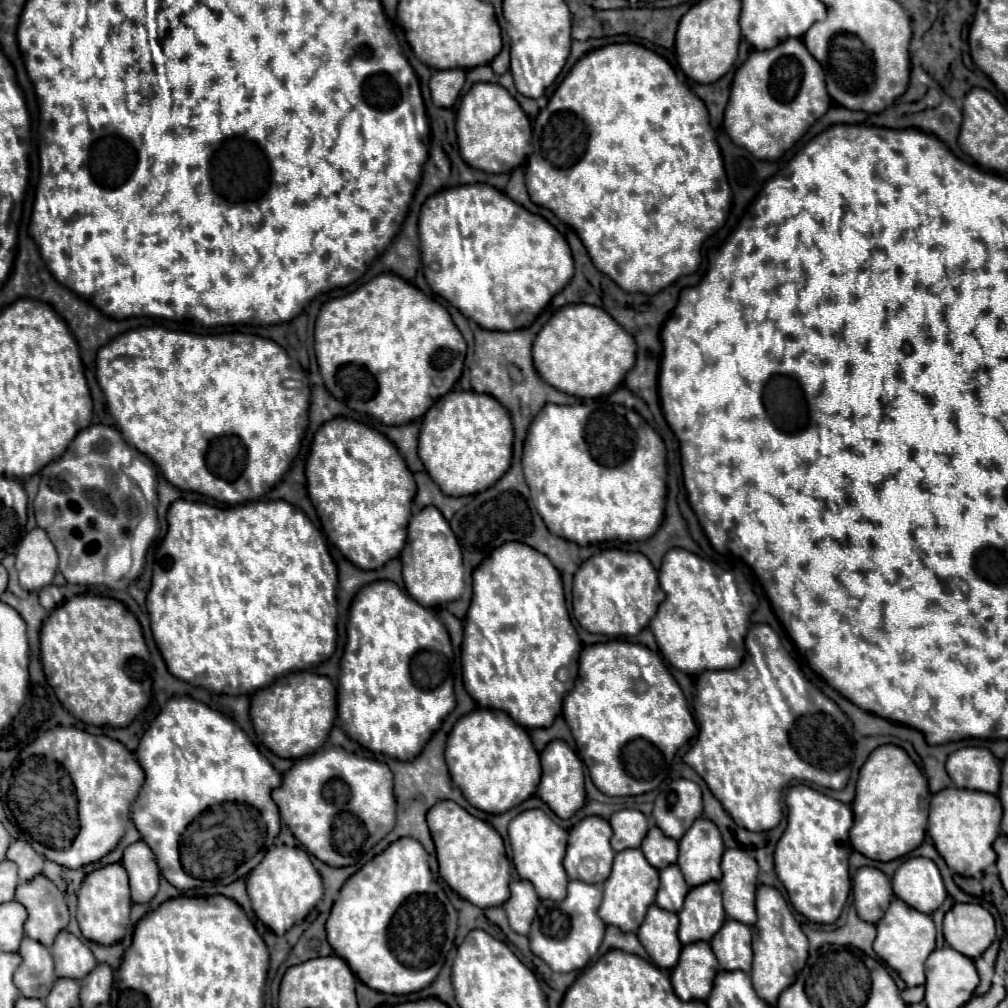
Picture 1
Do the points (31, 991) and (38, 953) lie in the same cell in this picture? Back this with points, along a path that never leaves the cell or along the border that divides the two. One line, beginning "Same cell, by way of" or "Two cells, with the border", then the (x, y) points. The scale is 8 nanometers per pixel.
Same cell, by way of (36, 972)

